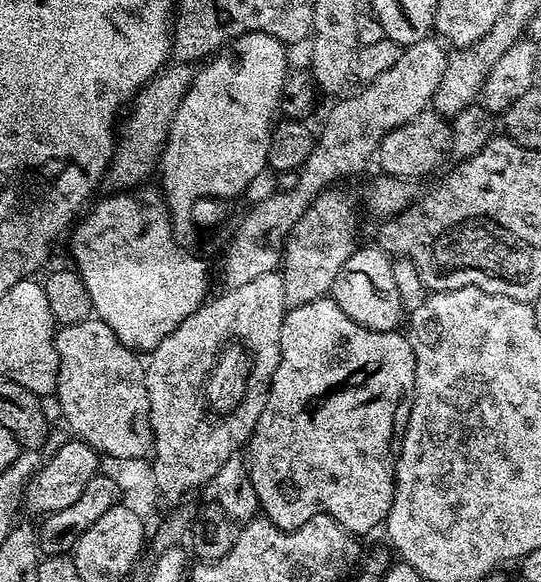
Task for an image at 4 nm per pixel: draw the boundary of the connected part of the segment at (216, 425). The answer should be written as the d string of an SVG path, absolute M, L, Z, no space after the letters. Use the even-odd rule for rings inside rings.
M280 271L263 274L243 286L235 286L222 291L222 293L222 296L215 297L216 295L214 295L212 298L206 299L201 308L195 314L191 314L191 318L187 318L171 334L167 334L167 338L163 338L163 342L159 342L159 346L148 353L149 364L147 360L143 368L143 390L149 399L149 417L153 427L151 463L155 472L155 482L158 484L160 499L164 503L166 500L169 504L177 504L188 492L193 492L196 488L203 487L204 484L206 487L212 481L213 475L219 470L219 466L223 466L223 462L227 462L227 458L238 455L248 445L255 426L265 409L265 403L269 397L269 383L273 381L273 375L279 366L281 331L283 330L283 318L287 311ZM253 372L261 372L261 380L249 380L252 378Z

